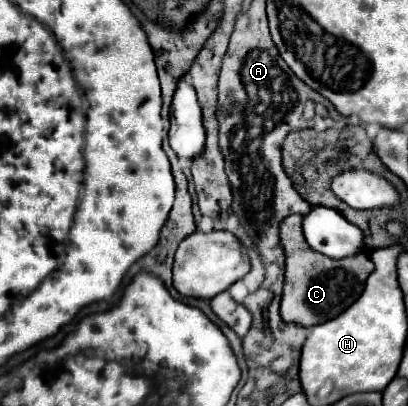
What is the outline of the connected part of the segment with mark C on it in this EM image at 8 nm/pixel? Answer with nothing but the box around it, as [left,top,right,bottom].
[279,215,373,327]

